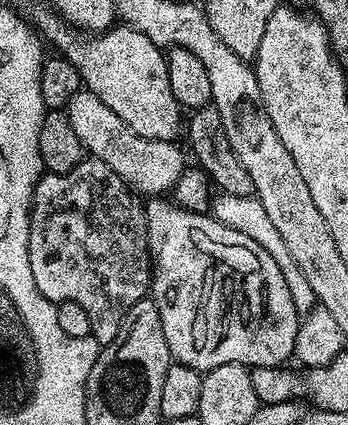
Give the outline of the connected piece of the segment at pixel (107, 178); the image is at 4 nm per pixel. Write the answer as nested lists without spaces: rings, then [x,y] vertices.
[[[84,159],[79,165],[75,167],[71,173],[65,175],[43,175],[38,179],[38,186],[34,189],[35,198],[40,202],[46,201],[50,197],[50,205],[54,209],[59,209],[62,214],[59,215],[58,221],[62,226],[50,226],[50,209],[46,205],[37,206],[36,211],[31,212],[30,223],[31,226],[36,227],[32,233],[32,241],[35,246],[42,245],[46,240],[51,237],[52,240],[58,241],[59,249],[54,252],[50,263],[46,262],[44,258],[38,255],[31,256],[30,262],[32,263],[32,275],[36,279],[36,283],[42,289],[42,293],[49,301],[55,303],[59,301],[75,301],[80,303],[80,307],[84,307],[84,311],[88,311],[88,323],[90,324],[90,332],[93,340],[99,346],[112,343],[112,339],[116,339],[116,335],[120,331],[120,323],[122,317],[125,315],[135,303],[143,300],[151,292],[152,289],[152,262],[150,260],[150,244],[148,243],[148,235],[146,234],[146,211],[143,202],[139,200],[133,189],[129,185],[125,185],[120,179],[120,175],[116,175],[109,169],[102,161],[93,159]]]

